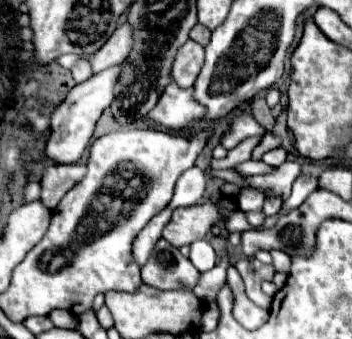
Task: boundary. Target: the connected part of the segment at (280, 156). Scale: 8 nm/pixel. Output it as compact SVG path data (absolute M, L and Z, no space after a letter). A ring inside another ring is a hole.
M279 147L265 153L263 161L267 165L281 165L285 161L285 157L287 157L287 151L283 147Z

